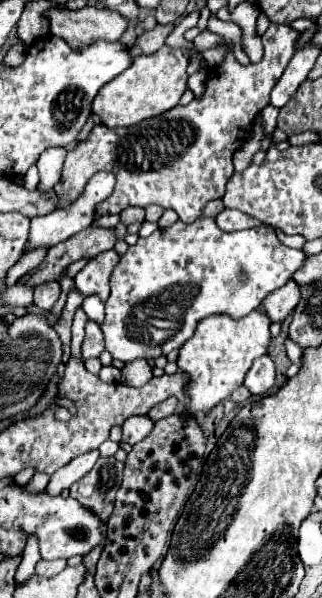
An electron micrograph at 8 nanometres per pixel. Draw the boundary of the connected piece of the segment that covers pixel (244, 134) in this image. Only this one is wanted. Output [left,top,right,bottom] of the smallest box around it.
[53,23,299,223]

